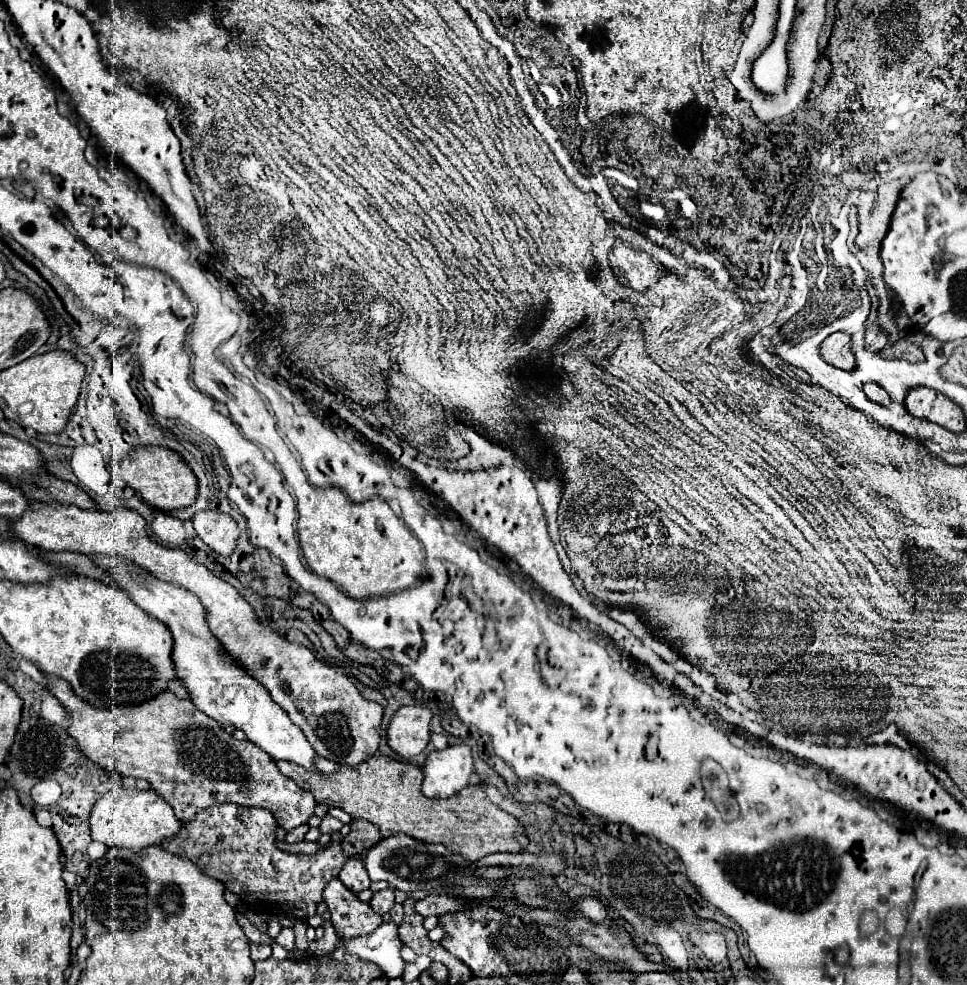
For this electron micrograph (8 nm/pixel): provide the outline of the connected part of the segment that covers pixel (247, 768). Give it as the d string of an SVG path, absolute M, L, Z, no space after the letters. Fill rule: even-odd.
M49 677L47 689L61 701L65 711L71 715L73 723L69 727L69 735L77 741L79 749L97 765L115 771L125 777L135 779L147 779L151 783L151 789L161 795L175 811L177 819L191 821L193 815L199 809L217 805L217 803L239 803L245 807L263 807L269 809L279 827L285 831L291 831L303 823L307 823L315 815L315 799L309 791L303 791L297 787L297 783L277 769L273 759L265 755L261 749L257 749L253 743L237 741L233 739L217 721L209 719L205 713L201 713L189 699L177 699L171 691L165 691L157 699L151 699L149 703L143 703L139 707L117 707L117 709L95 709L81 701L65 683L63 679Z

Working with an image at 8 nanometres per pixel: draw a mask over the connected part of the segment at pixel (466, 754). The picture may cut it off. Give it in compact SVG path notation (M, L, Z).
M449 745L443 751L435 751L427 757L423 767L423 793L437 799L449 799L469 785L473 771L475 767L469 745Z

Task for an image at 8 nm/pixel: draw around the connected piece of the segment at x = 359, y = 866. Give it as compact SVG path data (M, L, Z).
M351 857L351 859L343 865L343 869L341 869L341 873L339 873L339 879L341 879L341 881L345 883L345 887L347 887L349 891L353 891L353 893L359 893L359 891L367 889L369 883L371 883L371 879L369 879L369 875L367 875L367 871L365 871L365 865L363 865L363 861L361 861L359 857Z

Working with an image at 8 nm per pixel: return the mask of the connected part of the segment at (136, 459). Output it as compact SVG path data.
M139 445L129 451L129 455L119 463L119 477L127 487L135 489L151 507L159 511L175 511L195 503L197 499L197 477L191 467L171 449Z

